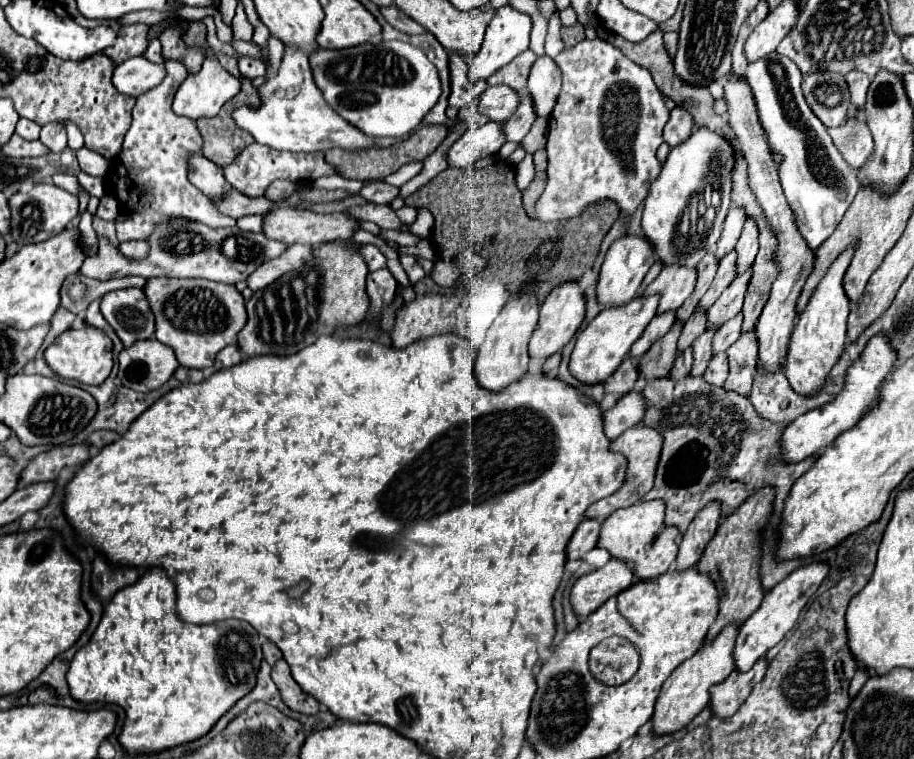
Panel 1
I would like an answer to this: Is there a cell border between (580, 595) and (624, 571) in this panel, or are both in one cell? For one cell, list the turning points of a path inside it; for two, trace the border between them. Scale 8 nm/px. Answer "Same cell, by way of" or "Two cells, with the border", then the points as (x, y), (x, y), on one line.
Same cell, by way of (581, 591), (595, 588)

